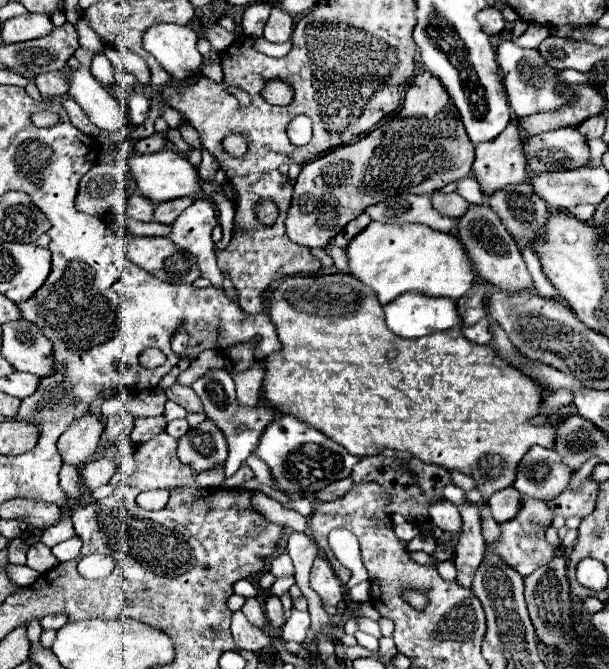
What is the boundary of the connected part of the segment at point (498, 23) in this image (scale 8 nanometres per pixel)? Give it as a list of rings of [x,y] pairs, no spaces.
[[[497,6],[483,8],[477,14],[477,20],[479,20],[479,24],[481,24],[481,28],[483,28],[485,34],[499,34],[505,28],[505,20],[503,20],[501,8],[497,8]]]

